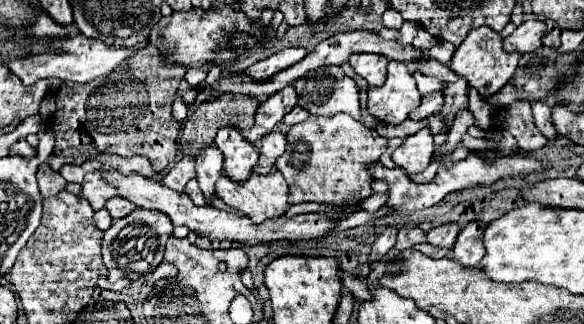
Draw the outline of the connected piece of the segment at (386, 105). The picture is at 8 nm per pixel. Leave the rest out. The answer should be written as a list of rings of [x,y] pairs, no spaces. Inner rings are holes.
[[[390,61],[386,83],[368,89],[368,109],[376,119],[400,125],[420,105],[420,97],[410,69],[400,61]]]

